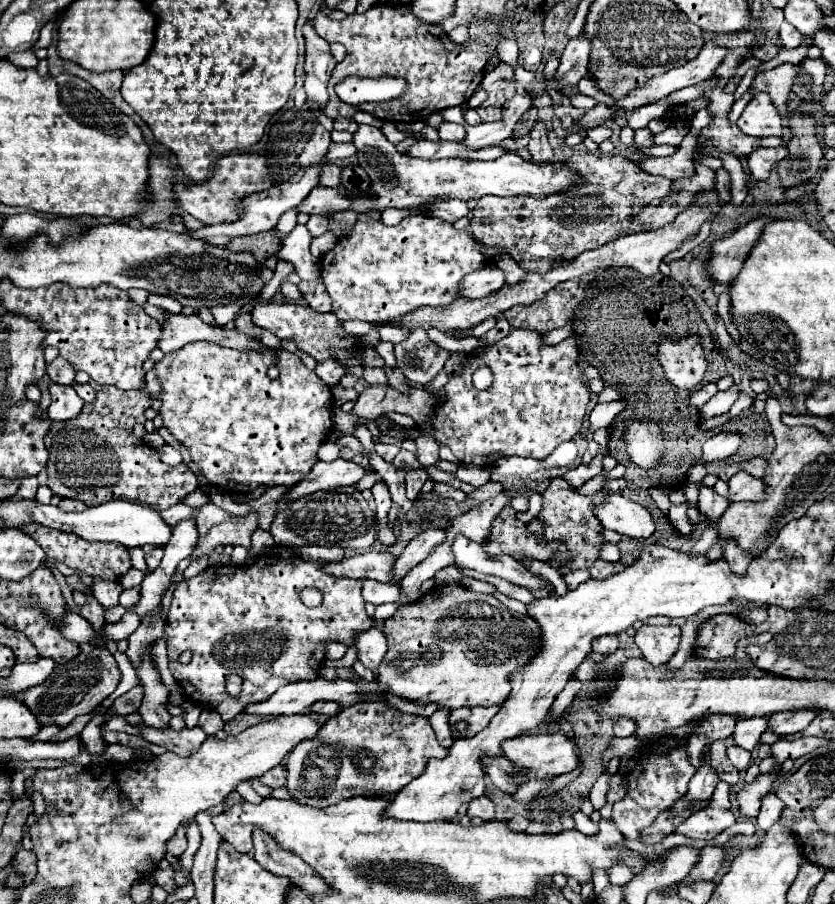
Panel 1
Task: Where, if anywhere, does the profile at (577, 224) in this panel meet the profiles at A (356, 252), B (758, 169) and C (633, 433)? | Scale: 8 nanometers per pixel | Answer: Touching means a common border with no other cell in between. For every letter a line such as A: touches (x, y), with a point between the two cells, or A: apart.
A: touches (475, 238)
B: apart
C: apart

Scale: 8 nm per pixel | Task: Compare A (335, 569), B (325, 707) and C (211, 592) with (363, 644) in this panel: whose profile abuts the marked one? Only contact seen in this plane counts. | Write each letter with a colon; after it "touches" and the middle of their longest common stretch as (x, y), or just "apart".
A: apart
B: apart
C: touches (361, 632)

